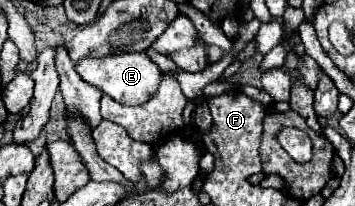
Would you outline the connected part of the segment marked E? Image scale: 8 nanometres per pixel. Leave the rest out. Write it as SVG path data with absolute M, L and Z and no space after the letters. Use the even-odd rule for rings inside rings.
M130 52L130 54L116 54L116 56L104 56L104 58L84 58L76 64L78 74L88 84L100 88L104 94L112 96L116 102L126 106L138 106L142 102L148 102L148 98L154 96L154 90L158 90L162 82L160 68L148 58L146 52Z

